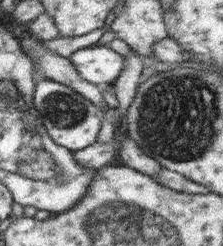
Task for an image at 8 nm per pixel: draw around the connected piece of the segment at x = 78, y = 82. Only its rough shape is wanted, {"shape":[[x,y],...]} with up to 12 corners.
{"shape":[[31,35],[19,41],[36,56],[42,77],[62,83],[89,99],[109,109],[100,85],[86,81],[76,67],[47,50]]}

